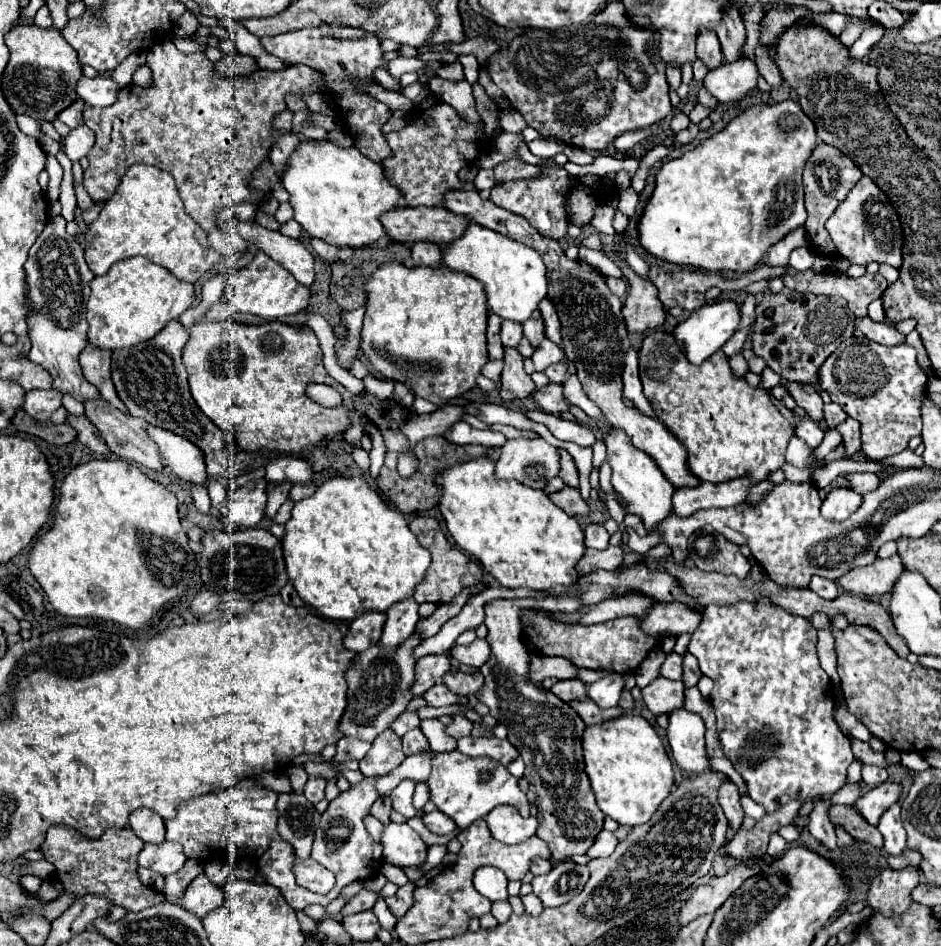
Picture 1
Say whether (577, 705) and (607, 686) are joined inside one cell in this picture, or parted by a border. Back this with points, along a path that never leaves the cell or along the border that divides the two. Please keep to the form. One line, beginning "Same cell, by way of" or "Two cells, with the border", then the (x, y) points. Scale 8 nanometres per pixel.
Two cells, with the border (586, 695), (589, 698), (591, 698), (591, 700), (593, 700), (593, 702), (595, 702), (597, 706), (600, 706), (601, 708), (607, 709), (618, 705)

